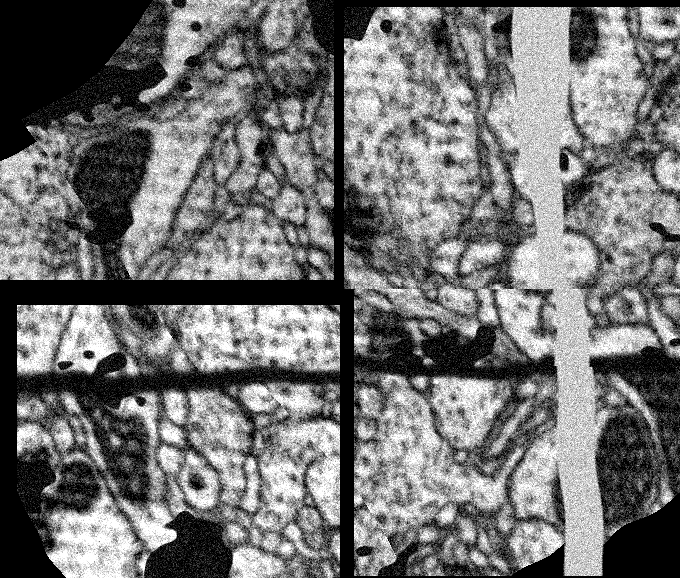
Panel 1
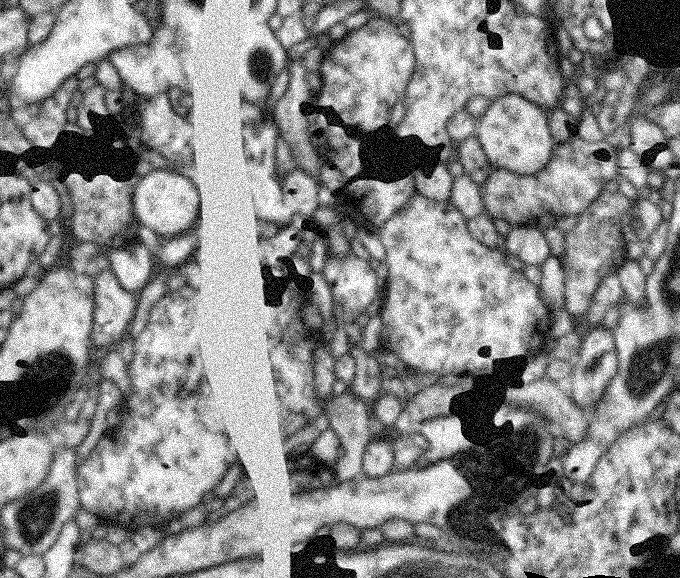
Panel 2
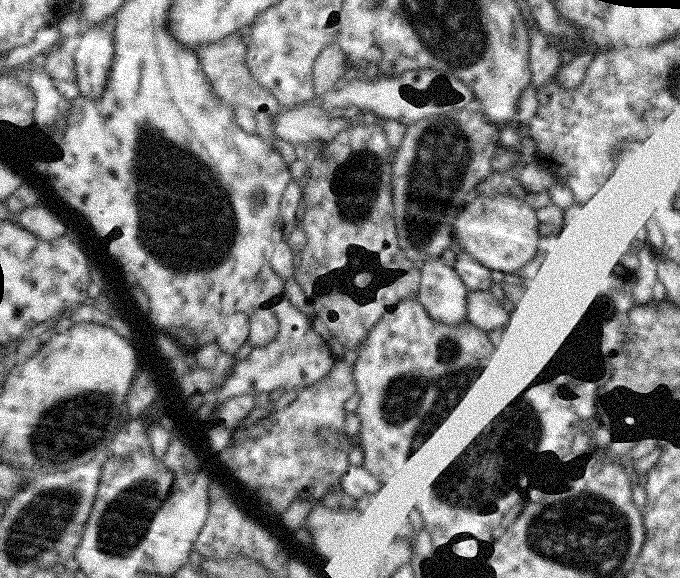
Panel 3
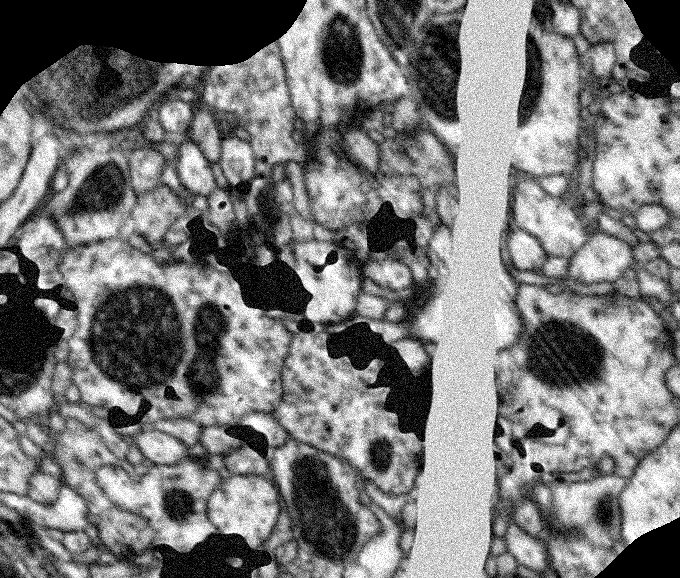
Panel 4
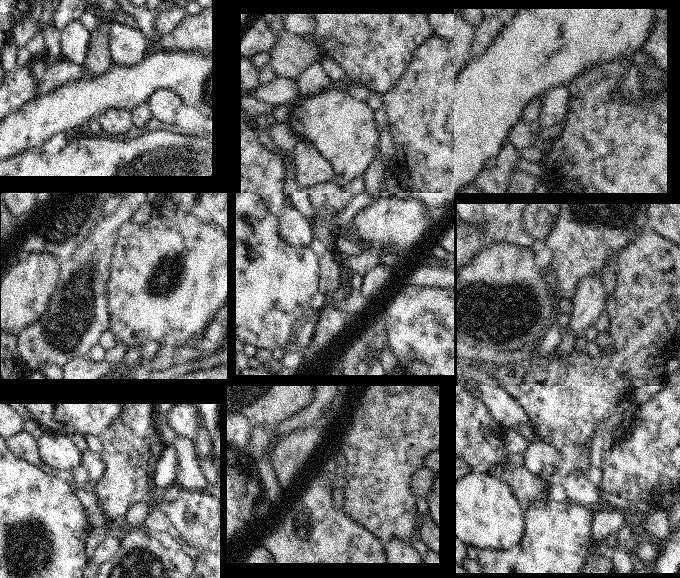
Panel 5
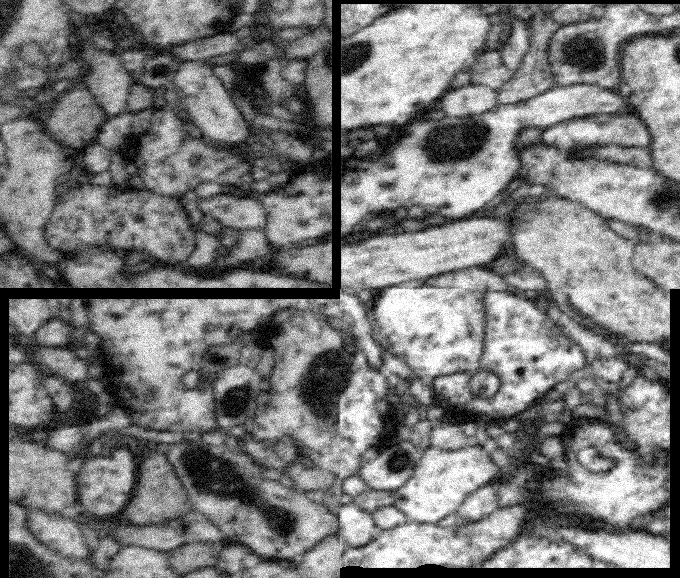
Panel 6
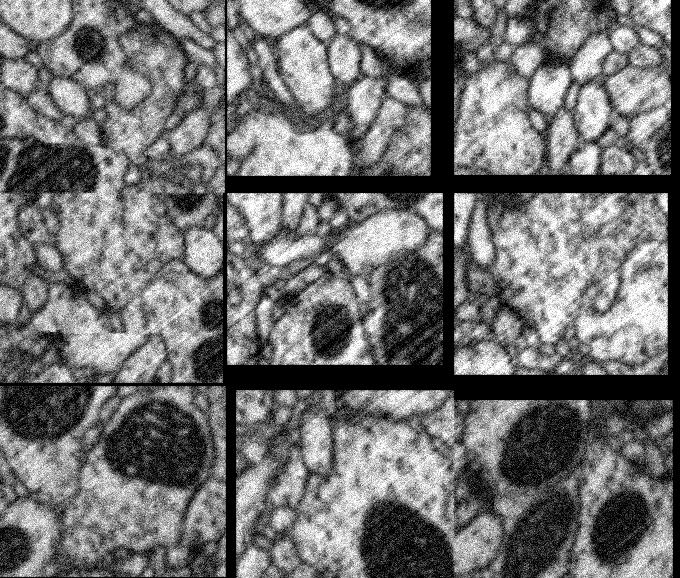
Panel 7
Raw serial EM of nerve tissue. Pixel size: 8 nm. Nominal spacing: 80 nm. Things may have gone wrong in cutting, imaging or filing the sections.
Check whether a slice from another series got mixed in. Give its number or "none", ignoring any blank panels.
6

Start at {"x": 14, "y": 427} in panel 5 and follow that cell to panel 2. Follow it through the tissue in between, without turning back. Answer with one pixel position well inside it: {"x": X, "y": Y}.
{"x": 465, "y": 194}

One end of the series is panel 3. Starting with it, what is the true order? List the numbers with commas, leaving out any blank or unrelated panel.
3, 7, 4, 5, 2, 1

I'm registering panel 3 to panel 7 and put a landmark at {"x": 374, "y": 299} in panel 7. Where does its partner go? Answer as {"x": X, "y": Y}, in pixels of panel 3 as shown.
{"x": 400, "y": 151}

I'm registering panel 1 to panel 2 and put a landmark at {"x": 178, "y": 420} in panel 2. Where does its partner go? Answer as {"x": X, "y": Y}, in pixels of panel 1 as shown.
{"x": 397, "y": 84}

